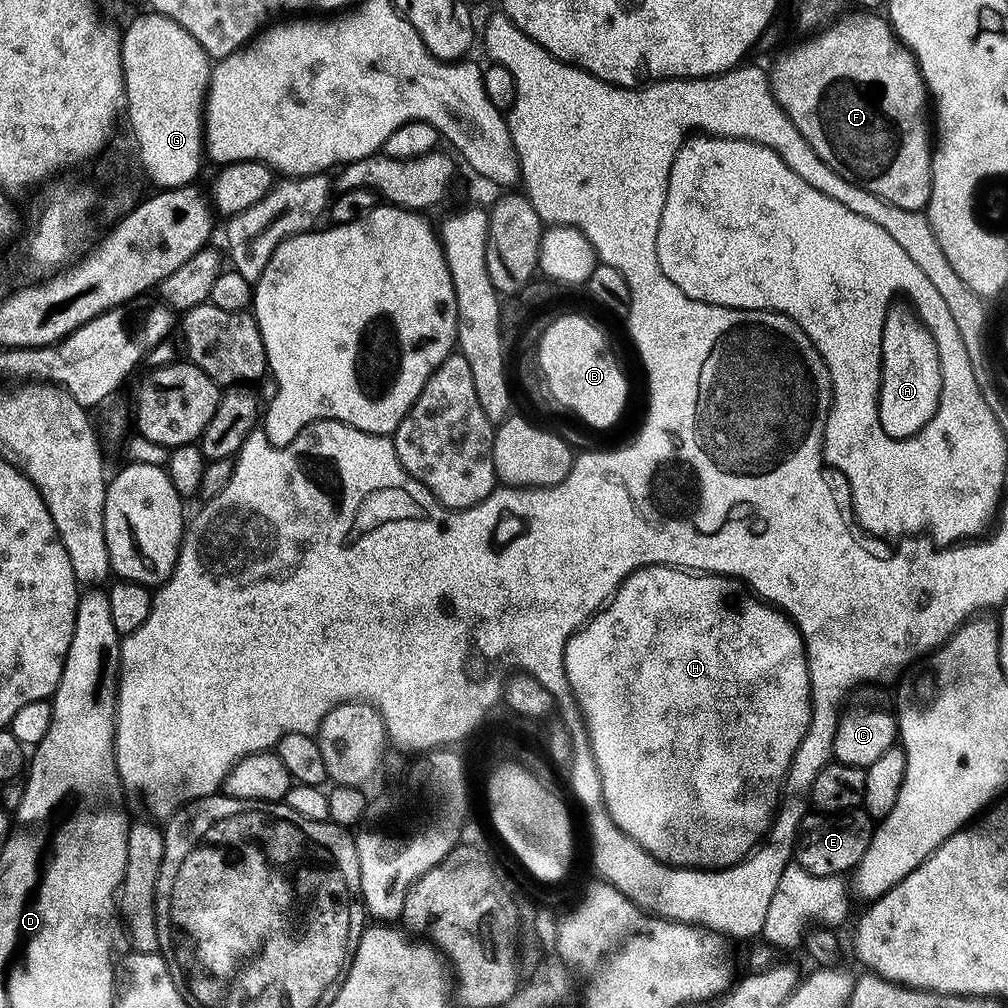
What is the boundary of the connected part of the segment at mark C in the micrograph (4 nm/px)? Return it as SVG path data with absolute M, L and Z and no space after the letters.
M861 686L847 697L836 726L832 754L837 761L852 767L866 769L898 740L898 725L893 701L880 686Z

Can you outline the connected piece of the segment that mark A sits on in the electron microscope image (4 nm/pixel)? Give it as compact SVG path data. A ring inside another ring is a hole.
M889 307L882 330L881 386L877 400L881 427L887 434L904 436L912 428L920 428L936 404L936 388L940 388L940 376L936 376L936 352L932 352L932 338L924 323L916 317L911 307Z

